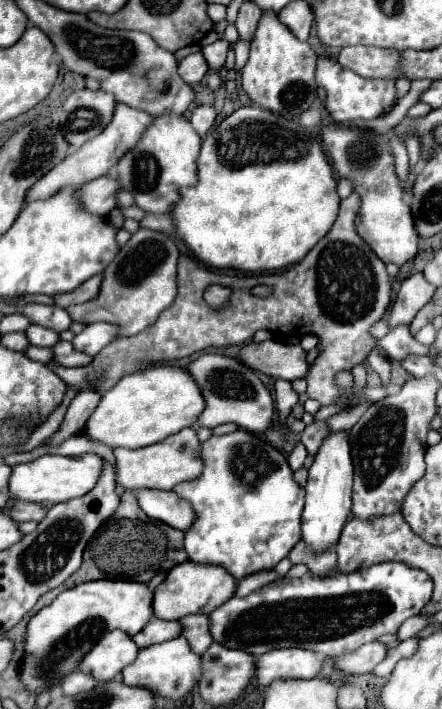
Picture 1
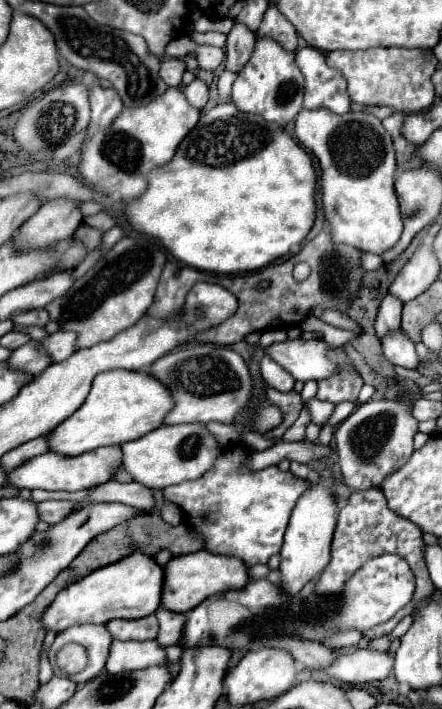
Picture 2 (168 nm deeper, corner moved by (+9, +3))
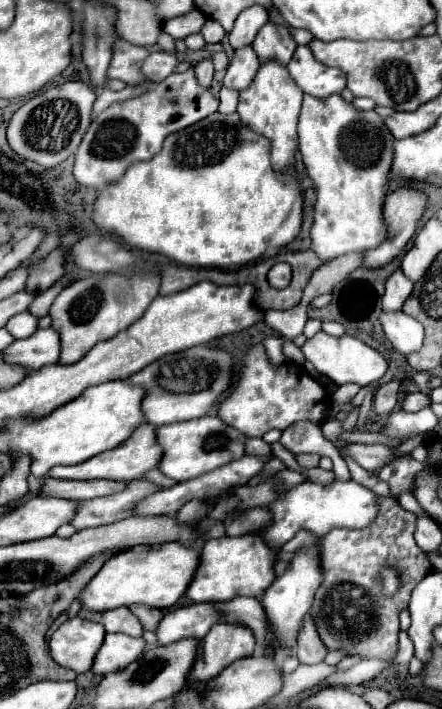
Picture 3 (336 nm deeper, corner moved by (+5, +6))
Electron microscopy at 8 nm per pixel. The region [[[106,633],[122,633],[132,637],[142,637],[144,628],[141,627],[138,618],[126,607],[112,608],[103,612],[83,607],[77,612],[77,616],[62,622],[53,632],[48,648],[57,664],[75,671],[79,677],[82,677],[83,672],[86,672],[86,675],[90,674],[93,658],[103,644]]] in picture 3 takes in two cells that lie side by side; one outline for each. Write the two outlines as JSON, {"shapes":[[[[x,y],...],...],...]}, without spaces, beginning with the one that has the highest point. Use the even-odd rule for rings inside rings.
{"shapes":[[[[83,607],[77,612],[77,616],[103,624],[106,633],[129,634],[132,637],[142,637],[144,633],[138,618],[126,607],[112,608],[103,612]]],[[[73,616],[53,632],[48,648],[57,664],[82,677],[83,672],[90,674],[93,658],[105,636],[103,624]]]]}

